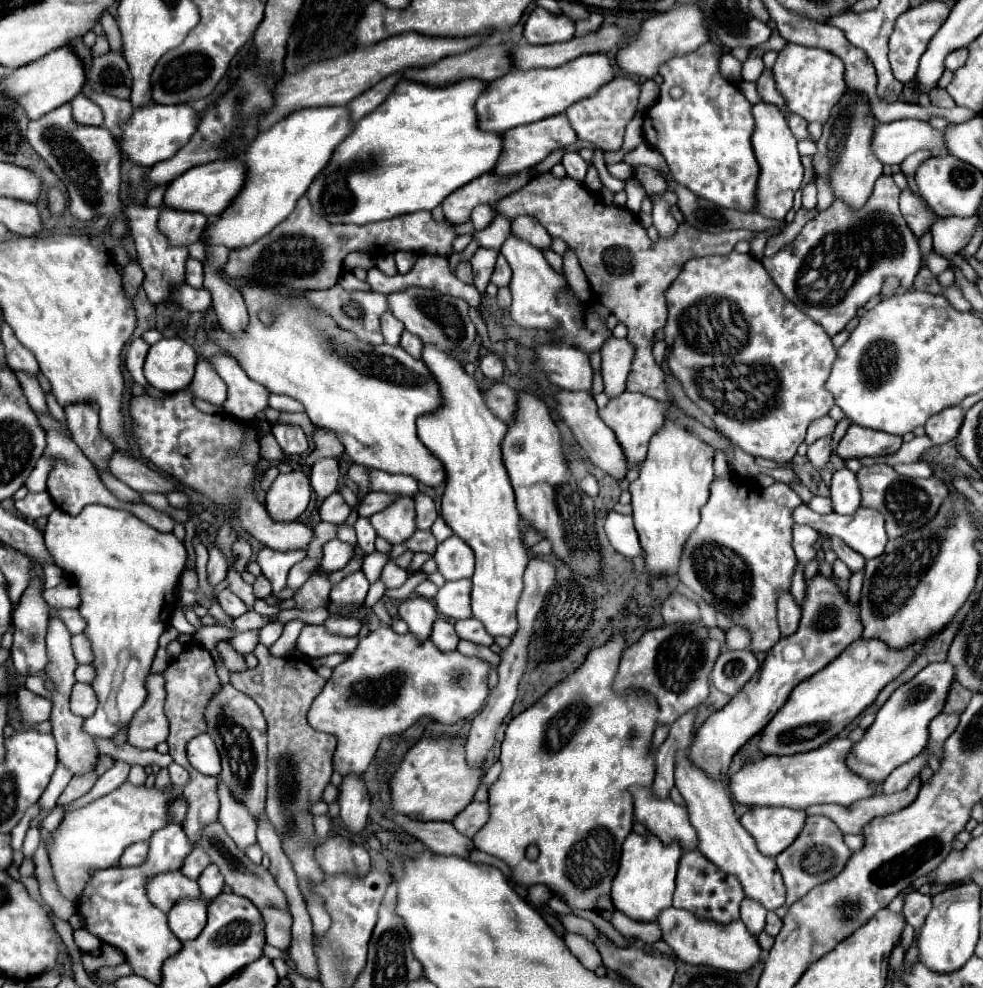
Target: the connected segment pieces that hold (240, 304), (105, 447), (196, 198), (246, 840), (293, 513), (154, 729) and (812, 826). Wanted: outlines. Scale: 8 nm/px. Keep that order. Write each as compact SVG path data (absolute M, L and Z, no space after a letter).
M207 245L205 247L207 261L203 265L203 287L213 297L213 309L217 319L225 331L241 331L245 329L249 315L245 309L245 301L237 287L227 283L223 277L223 267L227 263L229 249L225 245Z
M71 403L65 407L69 429L73 429L73 441L91 459L93 465L105 469L105 457L113 453L115 445L99 429L99 411L95 403Z
M223 159L193 167L169 183L165 195L165 207L181 211L199 211L205 213L207 217L217 215L225 211L233 203L233 199L241 193L241 189L245 187L245 179L247 179L247 167L241 159Z
M219 781L217 787L221 809L219 809L219 823L229 833L229 837L239 845L239 849L245 849L253 845L255 839L255 817L249 813L249 809L235 799L235 795L229 791L229 787Z
M303 471L281 473L265 497L265 509L273 521L295 521L311 501L309 477Z
M163 673L149 675L147 681L149 701L137 711L129 727L129 743L139 749L155 749L169 735L169 721L163 711L165 703L165 677Z
M815 815L815 817L807 817L803 831L799 833L799 837L783 851L775 857L785 887L787 887L787 907L791 907L797 899L801 899L803 895L807 895L815 885L833 879L837 873L841 873L841 869L845 867L845 863L849 861L851 849L843 843L843 833L837 829L837 825L823 817L823 815Z

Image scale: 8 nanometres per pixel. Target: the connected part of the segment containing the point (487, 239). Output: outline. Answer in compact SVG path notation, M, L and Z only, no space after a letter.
M497 215L495 221L487 229L473 233L473 241L477 241L477 245L483 247L483 249L499 251L503 241L509 237L509 233L511 233L509 221L503 215Z

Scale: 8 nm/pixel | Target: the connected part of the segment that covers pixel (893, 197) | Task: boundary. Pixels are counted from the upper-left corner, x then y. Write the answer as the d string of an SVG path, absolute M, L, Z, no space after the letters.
M881 175L865 209L853 213L841 201L833 201L827 211L805 225L793 245L781 249L773 259L763 259L767 273L781 293L799 311L823 325L831 337L843 331L857 315L857 309L881 291L885 277L895 275L909 289L921 267L917 237L899 213L899 193L901 189L893 177Z

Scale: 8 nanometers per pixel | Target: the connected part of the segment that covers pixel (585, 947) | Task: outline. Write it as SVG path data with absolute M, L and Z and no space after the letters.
M567 933L565 935L565 943L567 943L567 947L569 947L569 951L581 961L581 965L583 967L587 967L589 971L595 971L599 965L601 965L601 953L599 953L599 949L593 945L593 943L589 943L585 937L581 937L581 935L575 935L575 933Z

